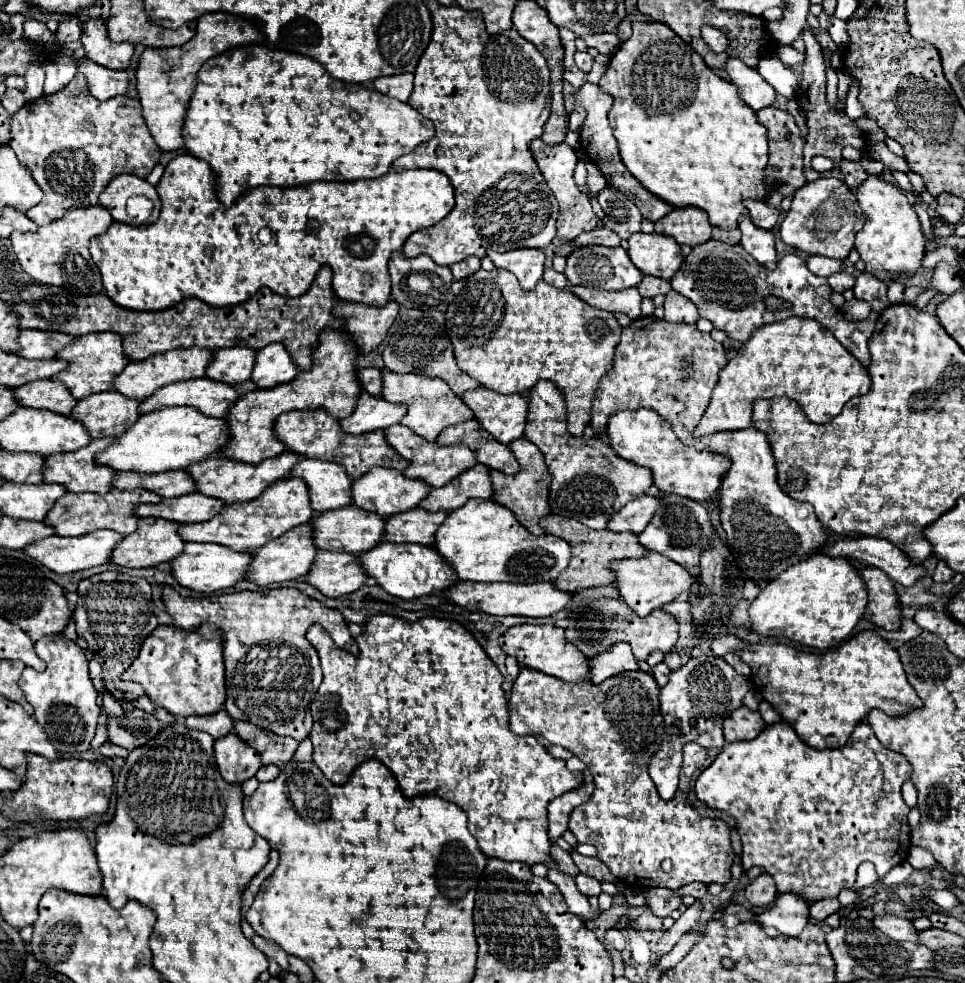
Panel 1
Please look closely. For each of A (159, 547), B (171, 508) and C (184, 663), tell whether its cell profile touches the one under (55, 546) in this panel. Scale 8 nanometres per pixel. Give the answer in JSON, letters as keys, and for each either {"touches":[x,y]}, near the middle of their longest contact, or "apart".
{"A":{"touches":[113,548]},"B":"apart","C":"apart"}

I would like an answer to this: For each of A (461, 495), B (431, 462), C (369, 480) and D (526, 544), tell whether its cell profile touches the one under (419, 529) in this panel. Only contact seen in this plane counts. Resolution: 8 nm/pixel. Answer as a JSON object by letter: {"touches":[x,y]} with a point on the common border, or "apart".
{"A":{"touches":[432,511]},"B":"apart","C":{"touches":[401,511]},"D":{"touches":[438,527]}}

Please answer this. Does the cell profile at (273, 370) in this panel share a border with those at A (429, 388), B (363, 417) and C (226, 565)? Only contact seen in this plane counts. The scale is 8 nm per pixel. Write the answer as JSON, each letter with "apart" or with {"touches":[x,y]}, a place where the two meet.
{"A":"apart","B":"apart","C":"apart"}

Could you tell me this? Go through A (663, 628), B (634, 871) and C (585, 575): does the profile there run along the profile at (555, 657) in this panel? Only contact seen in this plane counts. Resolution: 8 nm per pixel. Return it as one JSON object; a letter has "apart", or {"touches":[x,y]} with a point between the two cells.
{"A":{"touches":[575,645]},"B":{"touches":[553,675]},"C":"apart"}

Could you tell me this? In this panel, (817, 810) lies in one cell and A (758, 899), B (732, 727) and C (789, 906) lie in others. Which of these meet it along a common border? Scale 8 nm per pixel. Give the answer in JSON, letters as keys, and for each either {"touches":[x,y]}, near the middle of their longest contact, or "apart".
{"A":{"touches":[774,881]},"B":{"touches":[747,739]},"C":{"touches":[795,893]}}

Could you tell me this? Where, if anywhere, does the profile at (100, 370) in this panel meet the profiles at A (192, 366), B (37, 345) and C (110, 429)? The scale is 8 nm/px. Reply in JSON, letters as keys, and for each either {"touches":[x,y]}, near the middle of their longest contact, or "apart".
{"A":{"touches":[119,373]},"B":{"touches":[64,347]},"C":{"touches":[94,393]}}

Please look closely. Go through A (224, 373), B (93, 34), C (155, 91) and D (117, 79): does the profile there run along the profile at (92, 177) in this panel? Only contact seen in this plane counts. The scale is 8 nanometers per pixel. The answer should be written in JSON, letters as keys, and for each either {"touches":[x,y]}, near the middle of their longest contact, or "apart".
{"A":"apart","B":"apart","C":{"touches":[147,126]},"D":{"touches":[93,95]}}

